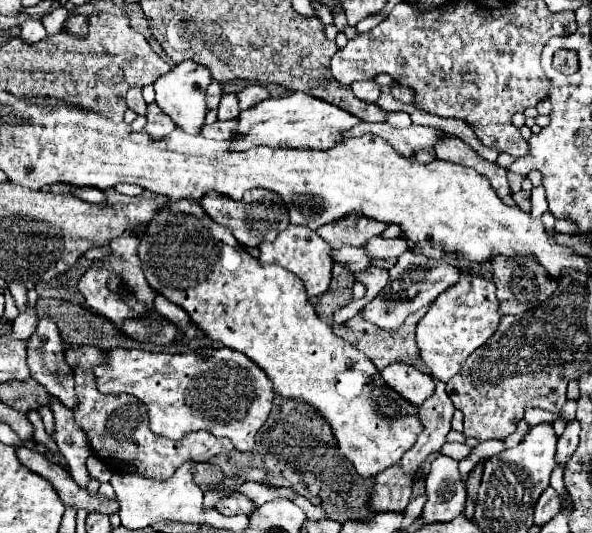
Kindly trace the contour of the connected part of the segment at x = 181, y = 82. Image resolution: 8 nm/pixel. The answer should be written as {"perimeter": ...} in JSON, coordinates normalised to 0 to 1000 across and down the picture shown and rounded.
{"perimeter":[[[309,114],[302,118],[296,129],[289,129],[282,141],[269,144],[258,163],[262,163],[262,193],[272,201],[272,208],[279,216],[289,220],[289,227],[306,238],[309,246],[333,253],[343,238],[346,216],[350,216],[350,193],[346,193],[346,171],[356,156],[356,141],[353,129],[336,122],[336,118],[323,118],[323,114]]]}

